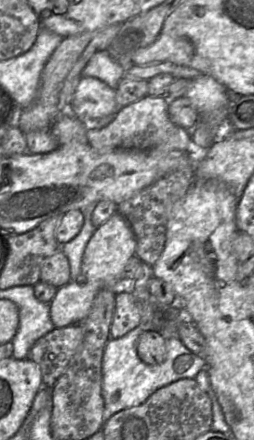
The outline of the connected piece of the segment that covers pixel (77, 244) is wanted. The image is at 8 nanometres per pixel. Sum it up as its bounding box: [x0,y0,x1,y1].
[61,204,96,281]

